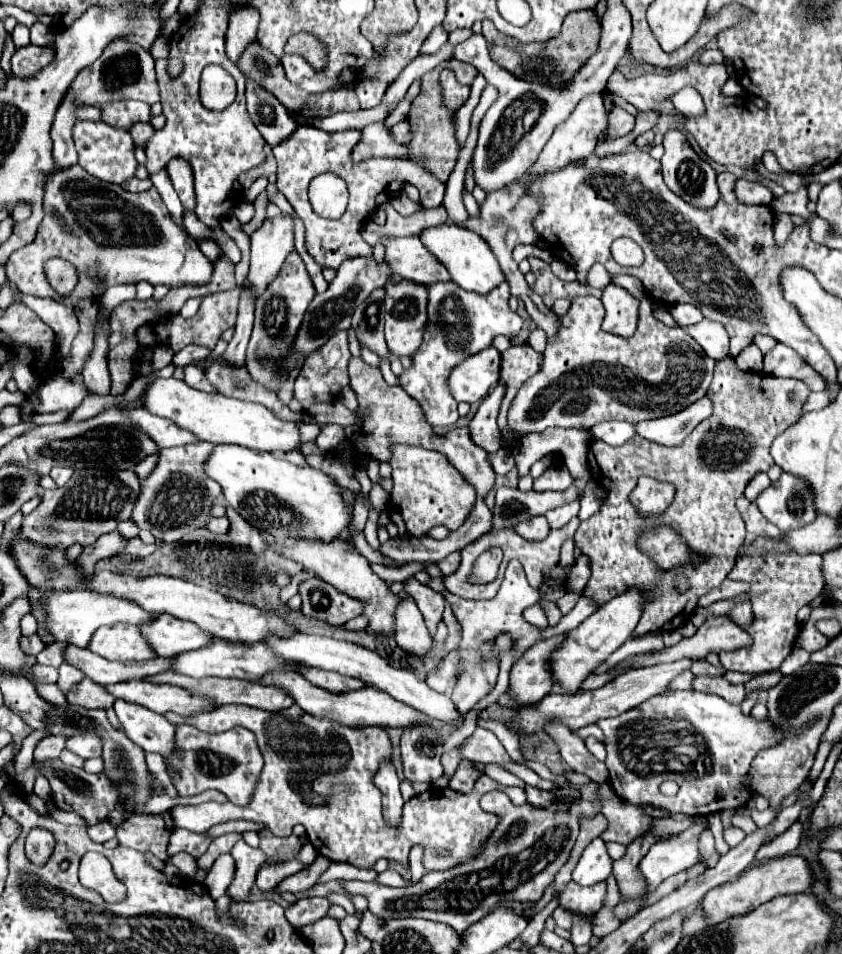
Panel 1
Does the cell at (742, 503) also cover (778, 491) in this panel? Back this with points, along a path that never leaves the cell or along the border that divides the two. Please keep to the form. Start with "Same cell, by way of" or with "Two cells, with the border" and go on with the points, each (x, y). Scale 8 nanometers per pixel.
Two cells, with the border (755, 502), (762, 515), (776, 525), (778, 529), (781, 529), (783, 533)

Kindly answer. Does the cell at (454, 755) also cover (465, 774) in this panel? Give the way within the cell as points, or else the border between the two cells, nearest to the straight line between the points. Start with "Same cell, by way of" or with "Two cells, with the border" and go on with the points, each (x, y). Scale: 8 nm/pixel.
Two cells, with the border (451, 779), (454, 776), (454, 773), (456, 773), (456, 769), (458, 769), (463, 759)

